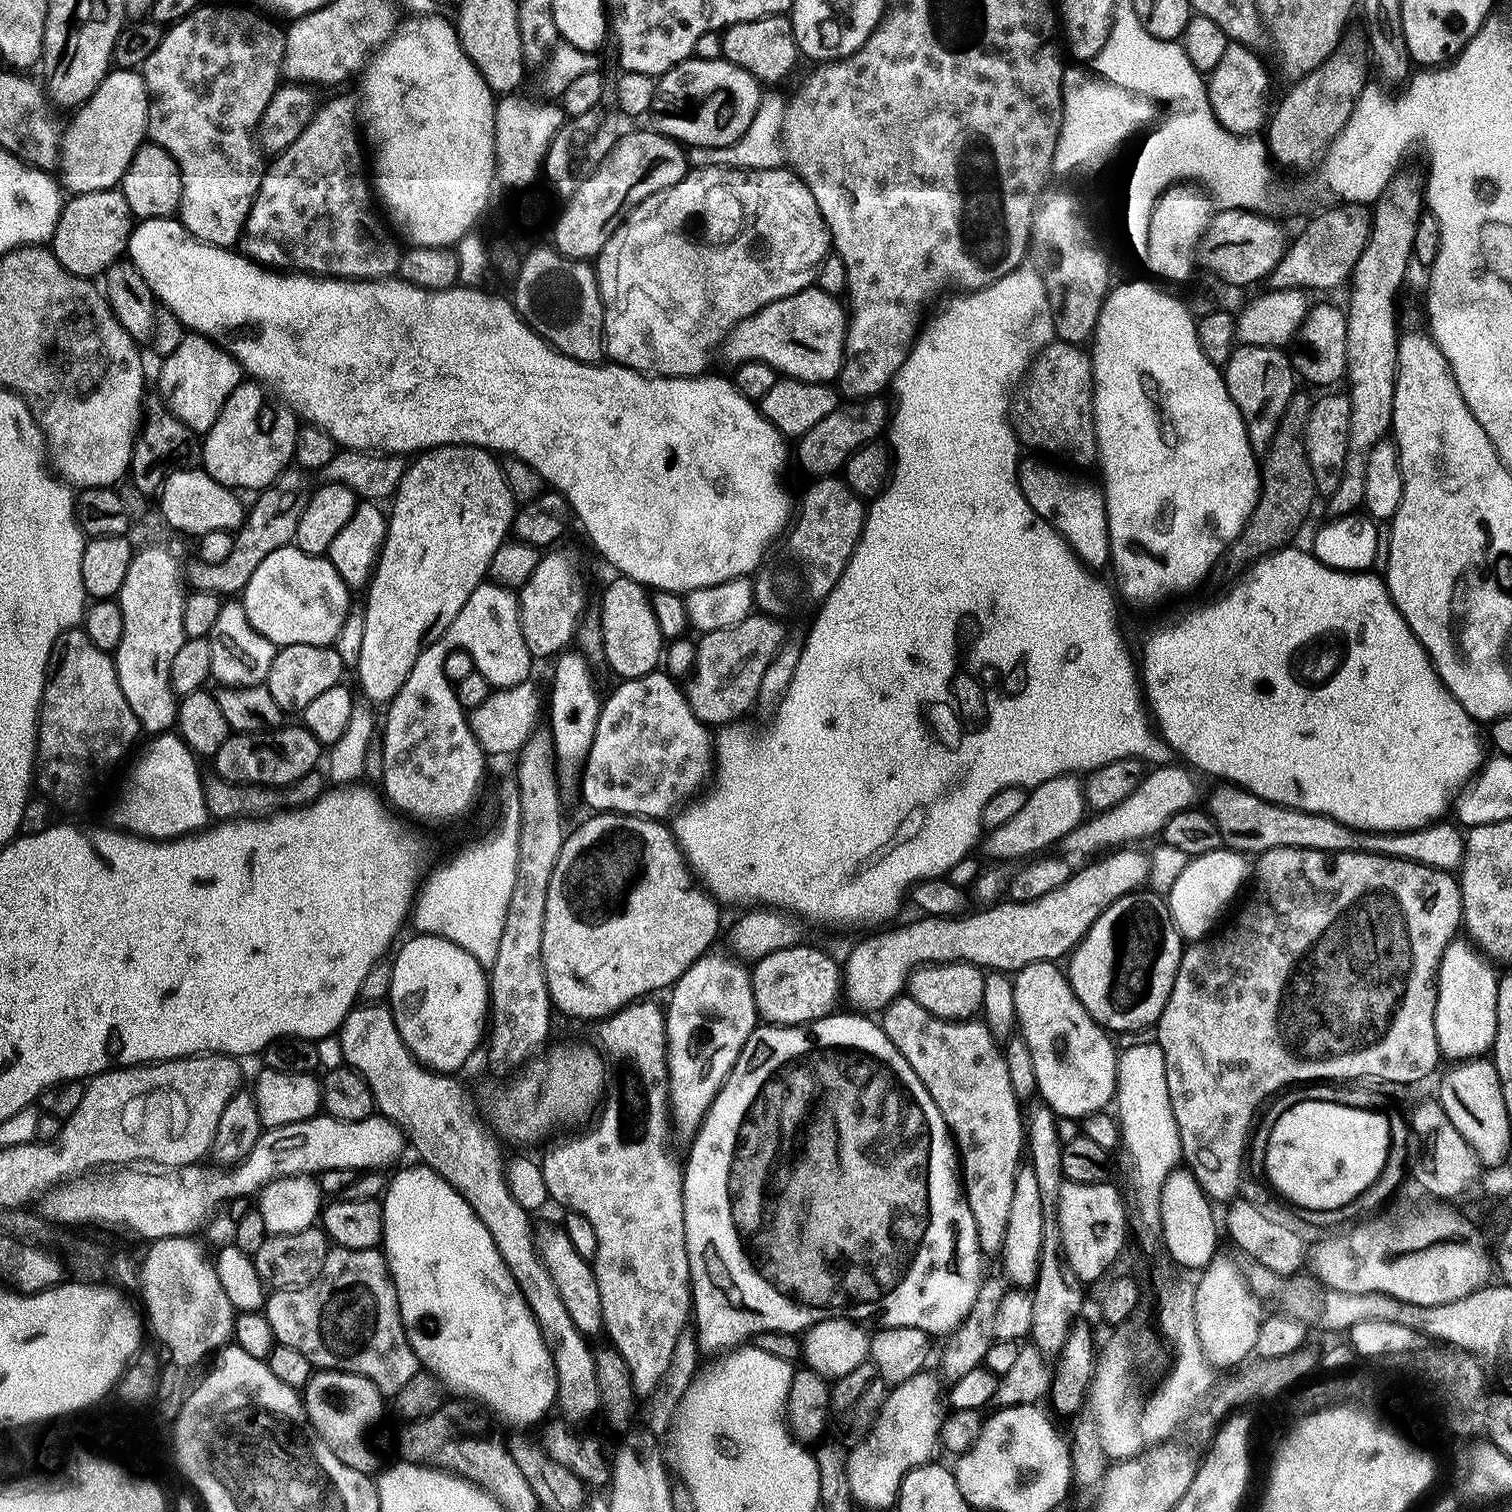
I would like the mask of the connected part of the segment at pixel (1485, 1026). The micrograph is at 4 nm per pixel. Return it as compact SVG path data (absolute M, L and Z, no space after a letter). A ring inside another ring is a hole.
M1465 939L1448 944L1436 976L1435 1037L1441 1057L1448 1062L1479 1059L1487 1055L1497 1036L1497 986L1495 967Z

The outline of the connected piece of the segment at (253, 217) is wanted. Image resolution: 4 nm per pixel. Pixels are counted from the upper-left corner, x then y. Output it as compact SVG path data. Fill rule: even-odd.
M336 96L317 107L316 115L306 130L302 130L302 134L298 134L298 138L294 138L294 142L290 142L290 146L286 146L286 150L273 159L276 160L273 164L271 161L265 167L262 186L244 224L243 255L265 268L306 272L314 276L382 280L397 275L402 244L374 203L370 176L366 171L366 156L362 151L362 136L357 124L358 104L353 97L351 100L348 96Z

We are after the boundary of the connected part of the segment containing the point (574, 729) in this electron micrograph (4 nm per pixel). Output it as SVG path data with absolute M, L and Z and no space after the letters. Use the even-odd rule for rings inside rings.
M565 650L555 657L552 668L552 693L546 696L546 712L556 759L558 761L558 783L565 793L575 793L578 777L582 771L584 759L594 738L596 722L600 717L601 699L596 698L596 684L592 681L592 672L588 669L588 656L576 650Z

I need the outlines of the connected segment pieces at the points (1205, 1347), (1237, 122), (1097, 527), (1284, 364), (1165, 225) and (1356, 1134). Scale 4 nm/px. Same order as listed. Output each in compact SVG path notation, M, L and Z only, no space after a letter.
M1217 1254L1199 1276L1200 1281L1195 1281L1193 1294L1198 1341L1209 1365L1217 1369L1232 1368L1256 1351L1259 1326L1266 1317L1264 1312L1260 1313L1262 1301L1246 1286L1239 1263L1224 1254Z
M1230 42L1218 66L1206 76L1210 106L1220 125L1235 136L1256 136L1263 133L1270 119L1268 72L1256 55L1245 44Z
M1021 459L1016 469L1016 481L1030 506L1047 520L1072 547L1072 553L1090 570L1107 569L1110 561L1108 541L1108 515L1104 506L1104 493L1088 480L1079 480L1060 468L1039 464L1036 460Z
M1240 344L1235 347L1227 364L1223 365L1222 371L1226 390L1242 414L1253 452L1266 453L1294 391L1294 373L1289 353L1283 348Z
M1181 182L1168 188L1160 196L1150 218L1150 234L1142 261L1143 267L1148 267L1147 275L1160 282L1190 279L1192 271L1198 268L1200 240L1212 225L1213 217L1214 201L1203 187Z
M1300 1100L1273 1122L1264 1144L1264 1172L1268 1175L1267 1183L1289 1205L1300 1210L1336 1212L1351 1200L1359 1201L1365 1190L1381 1179L1390 1160L1391 1147L1392 1126L1389 1117L1384 1117L1380 1110L1355 1108L1350 1102L1335 1104L1332 1100Z

